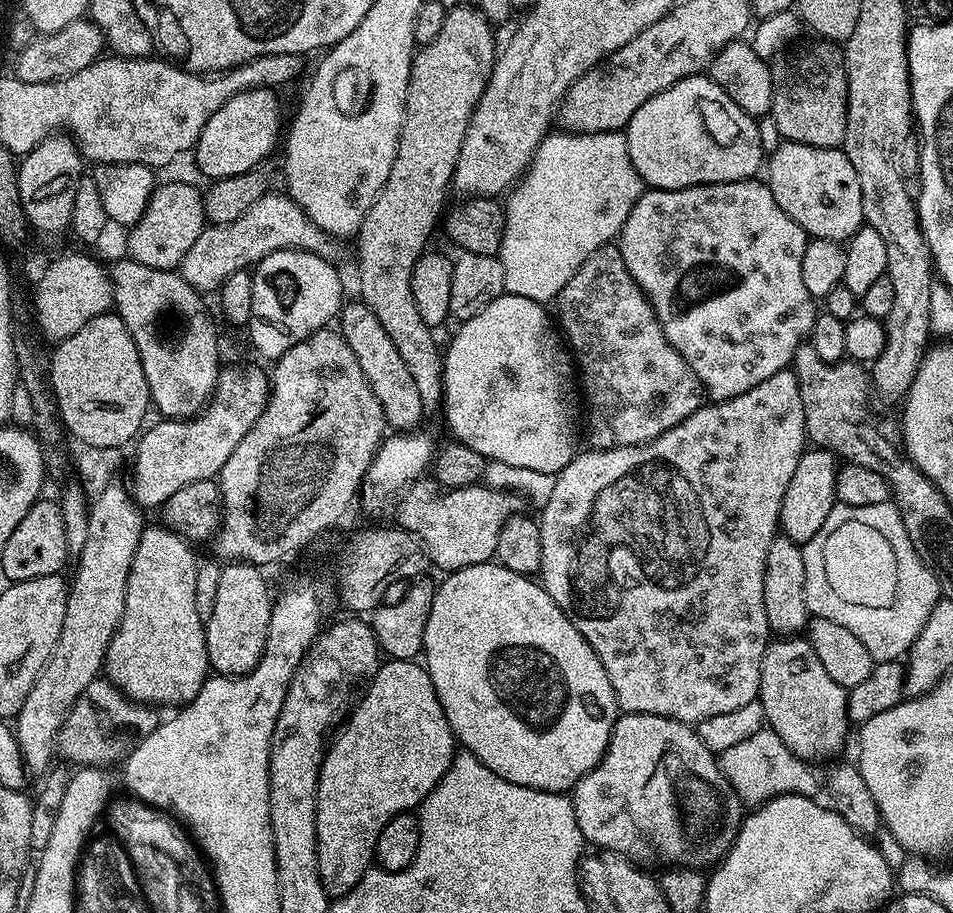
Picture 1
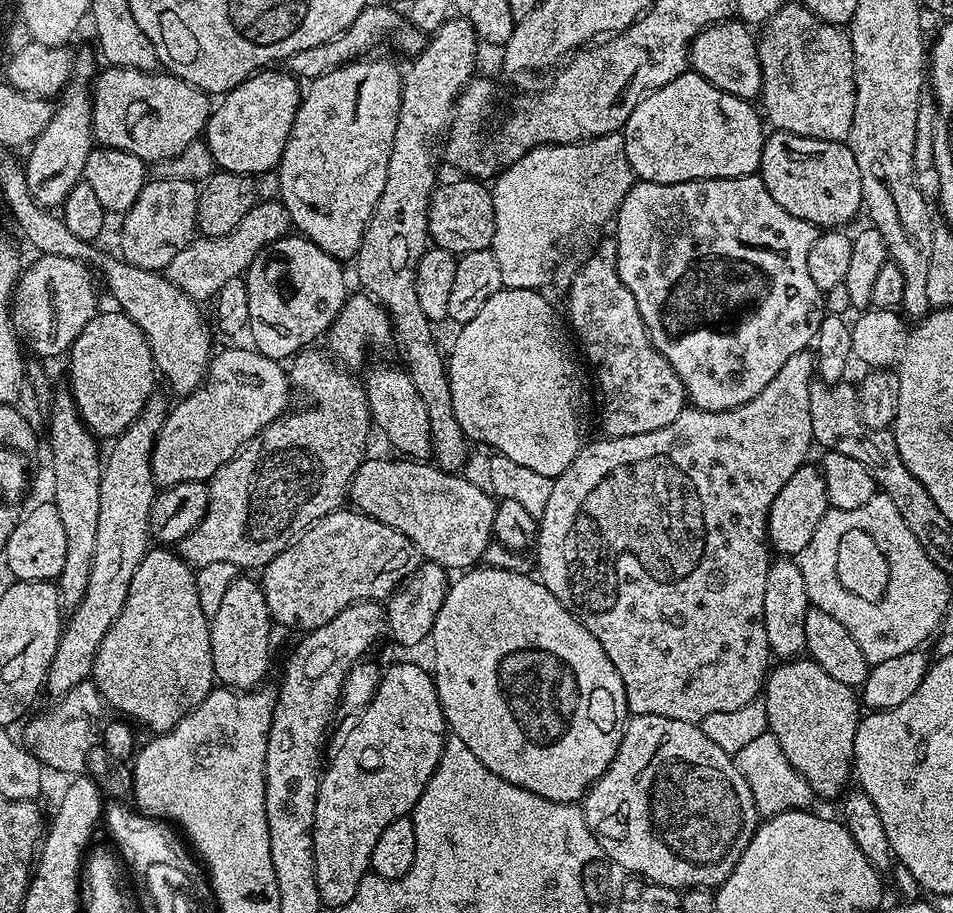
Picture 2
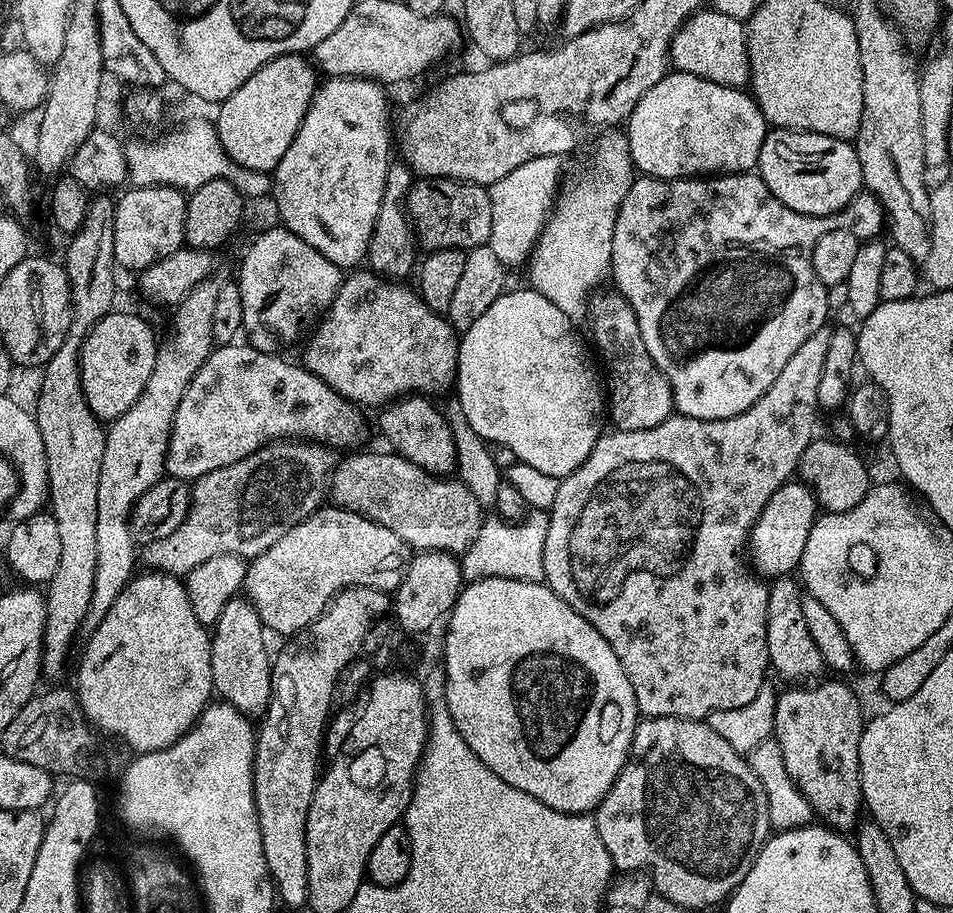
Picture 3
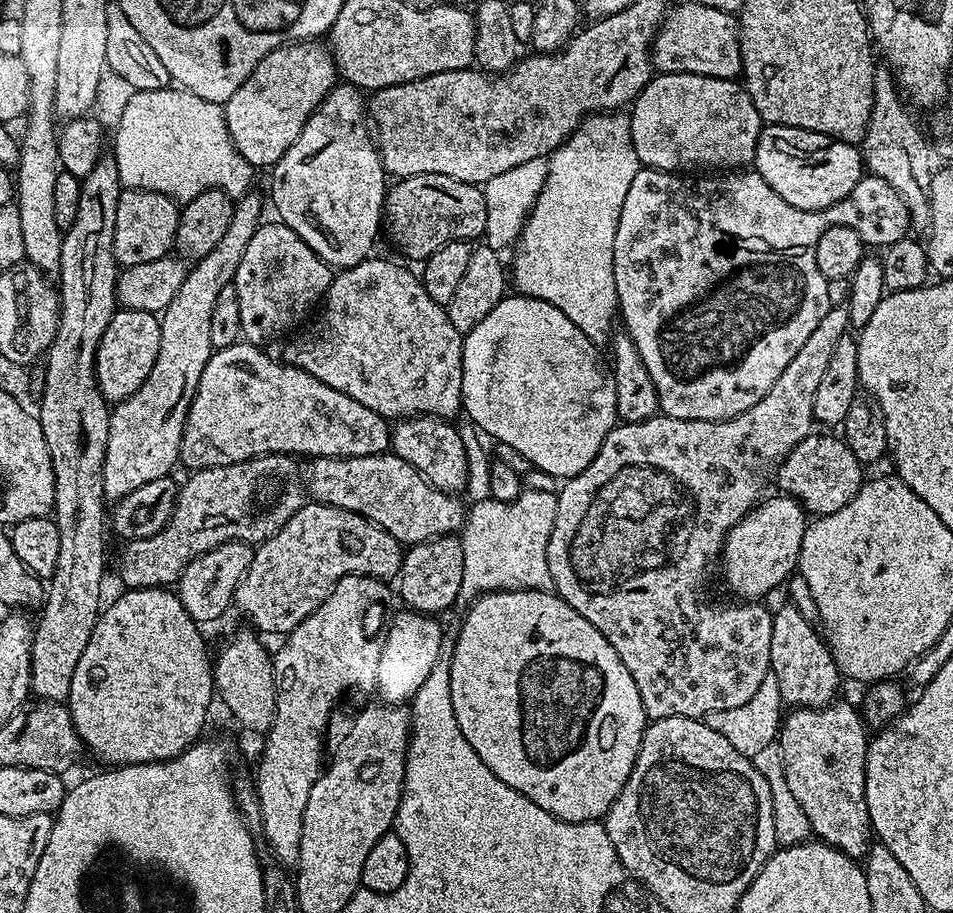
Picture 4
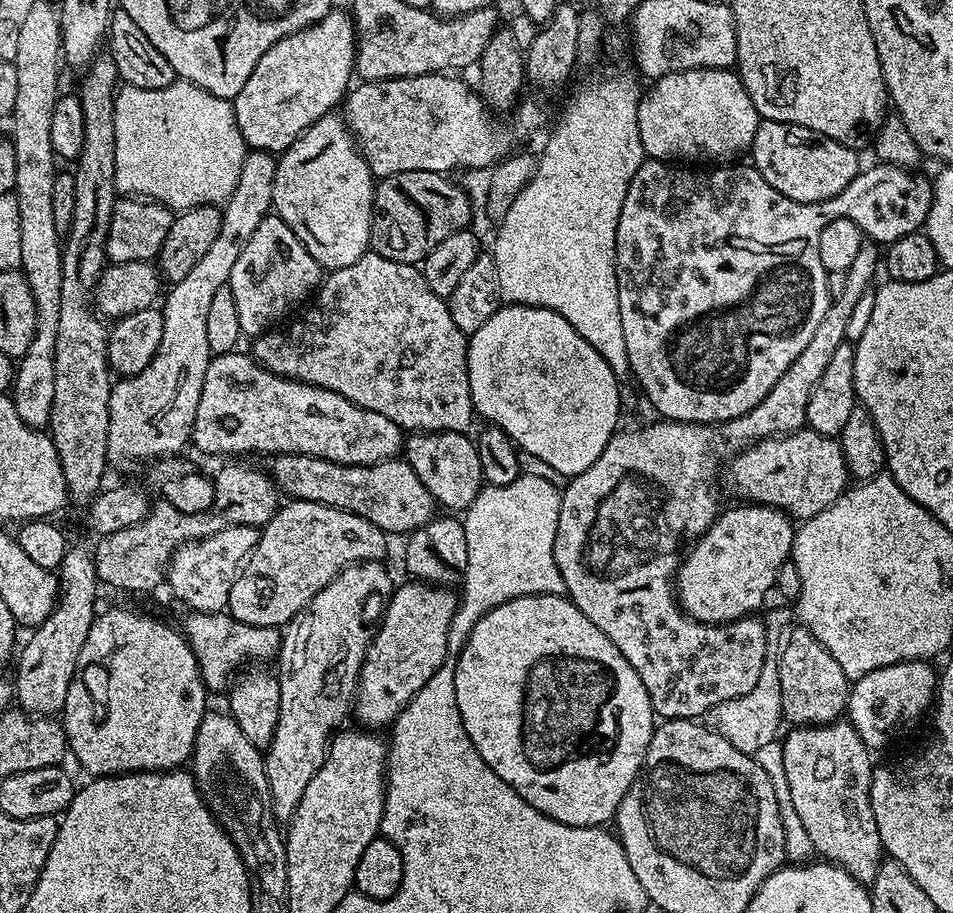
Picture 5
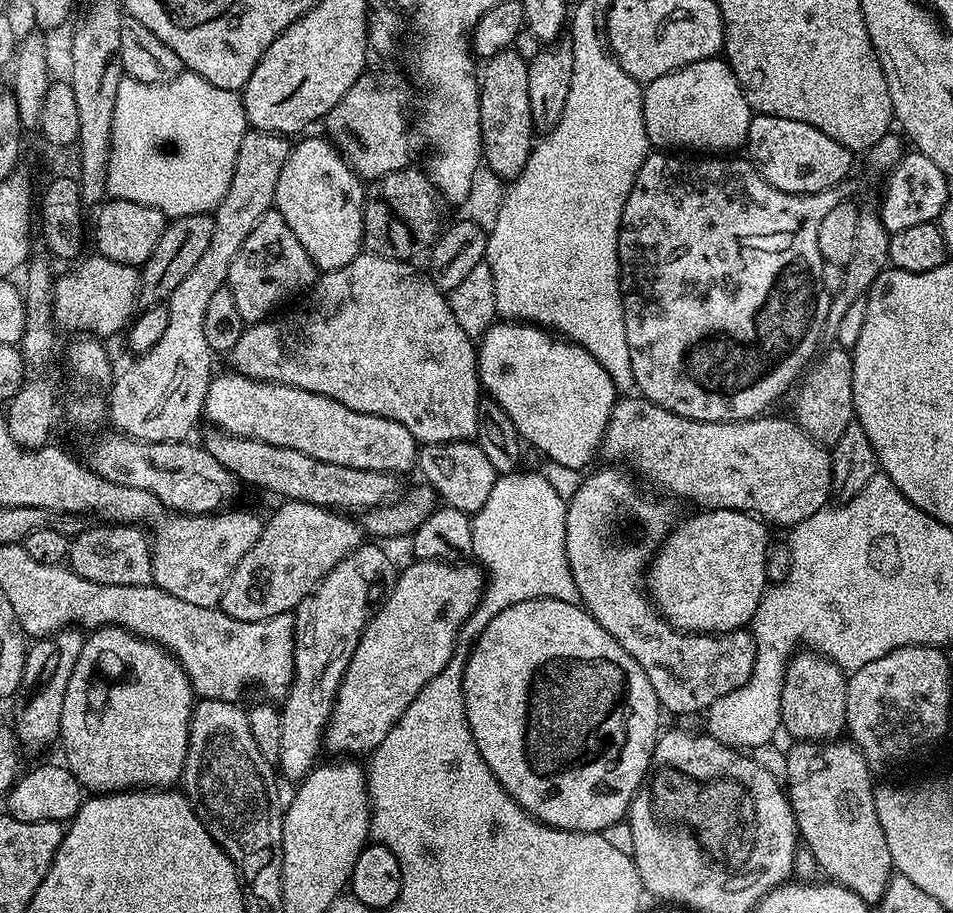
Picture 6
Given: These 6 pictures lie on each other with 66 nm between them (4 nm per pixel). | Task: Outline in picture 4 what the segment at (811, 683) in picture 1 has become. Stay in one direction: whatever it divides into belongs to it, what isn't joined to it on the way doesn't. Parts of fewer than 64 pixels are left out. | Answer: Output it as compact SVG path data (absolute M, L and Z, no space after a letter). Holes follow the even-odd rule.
M833 702L825 708L797 708L783 717L778 743L782 754L782 766L786 770L786 782L802 805L806 818L810 818L812 836L817 841L837 848L842 854L864 858L873 843L874 833L870 822L870 810L866 806L866 754L870 739L866 721L852 704Z

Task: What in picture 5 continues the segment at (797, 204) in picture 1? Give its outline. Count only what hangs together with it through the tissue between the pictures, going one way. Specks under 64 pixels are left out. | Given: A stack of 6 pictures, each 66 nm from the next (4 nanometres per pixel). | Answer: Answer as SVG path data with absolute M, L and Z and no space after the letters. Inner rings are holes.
M773 120L760 121L750 149L751 156L751 167L758 169L774 190L803 204L822 202L834 198L834 194L842 194L842 190L846 190L862 170L862 163L856 157L859 156L857 149L842 146L814 130L806 130L806 126Z

